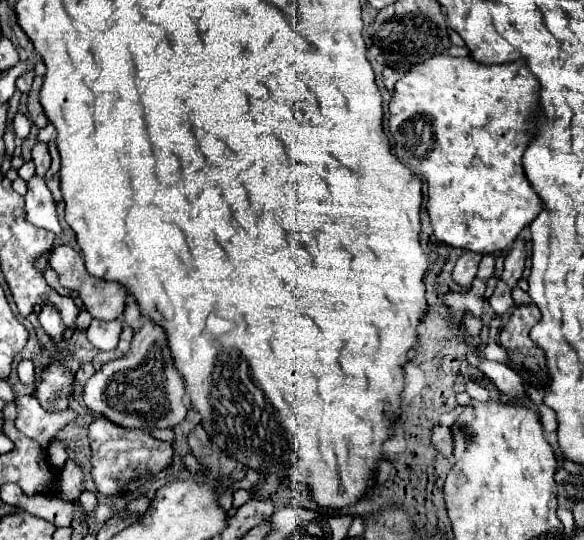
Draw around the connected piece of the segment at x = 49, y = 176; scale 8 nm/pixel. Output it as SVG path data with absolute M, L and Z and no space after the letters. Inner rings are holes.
M50 142L48 148L50 148L50 156L52 156L52 166L48 168L48 172L46 172L44 178L46 178L48 188L50 188L52 194L54 194L54 200L60 202L60 200L62 200L62 192L60 192L60 176L58 176L58 172L60 172L60 156L58 156L58 150L56 150L56 144L54 144L54 142Z

